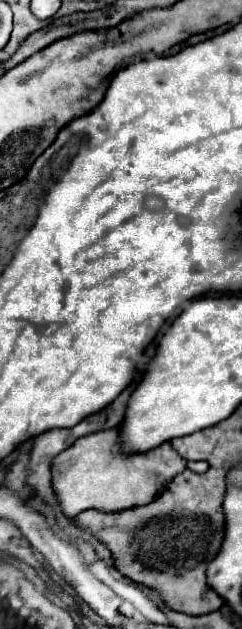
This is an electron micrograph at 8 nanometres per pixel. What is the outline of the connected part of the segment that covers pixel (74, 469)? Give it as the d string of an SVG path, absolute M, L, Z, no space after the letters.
M117 427L103 433L79 437L79 441L71 445L71 449L65 449L55 457L51 465L53 489L65 517L75 517L85 509L119 513L131 507L147 505L165 489L165 483L187 469L187 461L171 449L171 443L163 443L157 449L129 457L115 457L111 451L115 443Z

